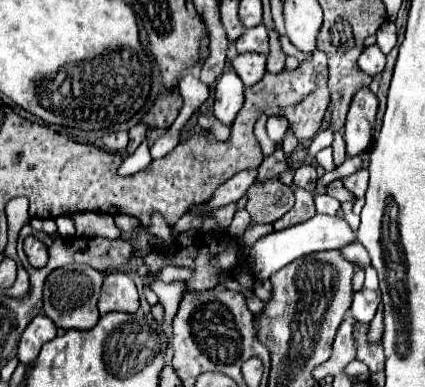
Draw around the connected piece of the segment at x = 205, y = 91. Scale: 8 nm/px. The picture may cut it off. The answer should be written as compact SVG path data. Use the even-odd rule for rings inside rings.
M187 73L181 83L179 83L179 93L183 97L183 107L181 107L181 117L185 115L185 119L189 121L189 117L197 111L197 107L201 107L207 99L209 99L209 87L203 85L197 77L193 77L191 73Z

